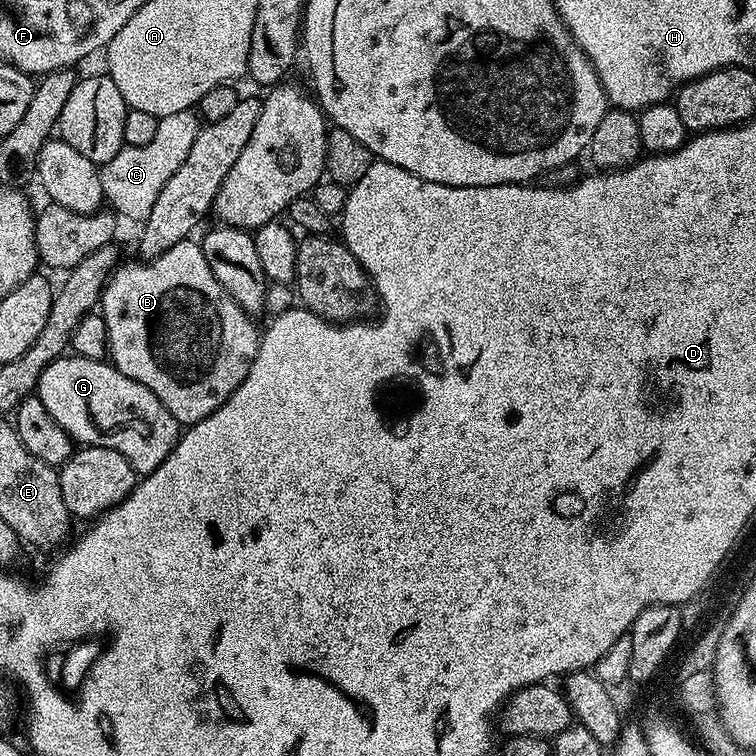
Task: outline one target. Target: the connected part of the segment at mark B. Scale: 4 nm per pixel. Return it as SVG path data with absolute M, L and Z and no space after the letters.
M195 239L178 242L162 255L140 263L144 264L121 263L104 286L98 312L106 322L106 352L126 378L142 382L181 425L191 426L214 414L238 390L258 354L262 332L256 329L255 319L222 290Z

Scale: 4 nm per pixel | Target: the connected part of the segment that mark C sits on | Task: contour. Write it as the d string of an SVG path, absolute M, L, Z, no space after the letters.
M189 110L160 117L158 135L150 142L150 146L125 146L110 158L110 162L99 165L102 182L102 194L107 207L117 217L125 216L128 220L142 222L150 214L154 202L158 202L158 194L162 186L170 182L170 177L177 172L178 166L190 154L190 146L194 146L194 138L198 138L202 120L196 117L195 111Z

